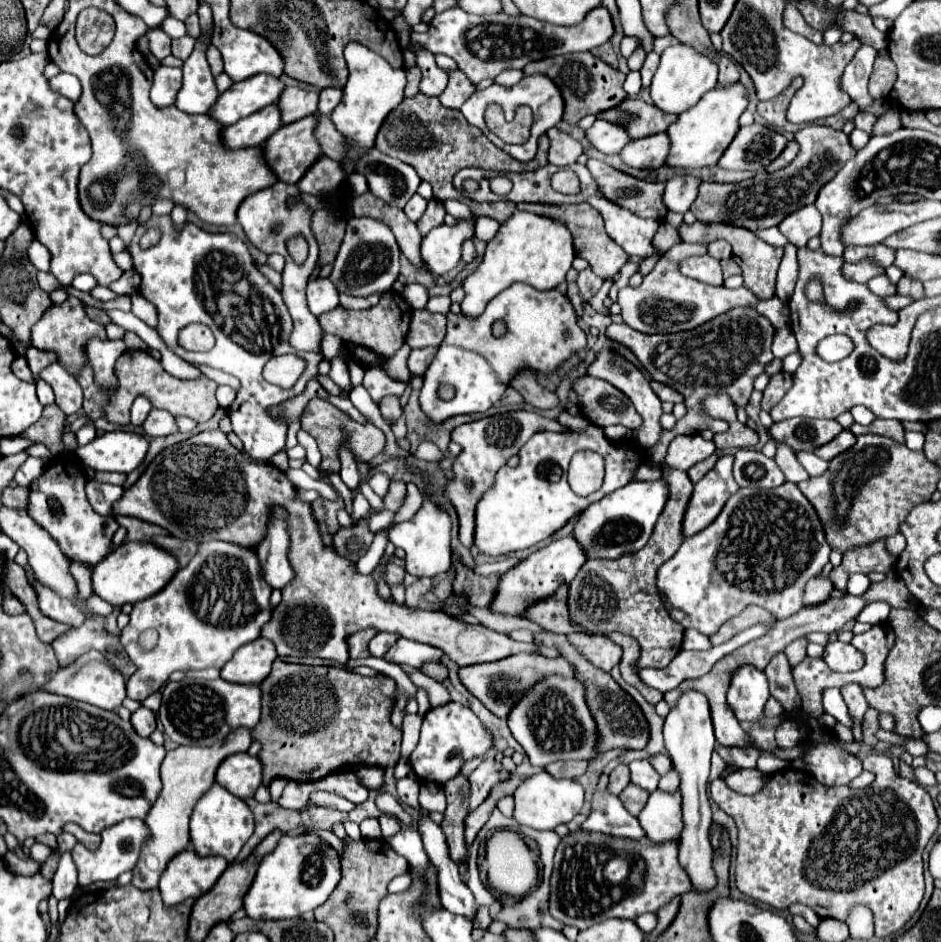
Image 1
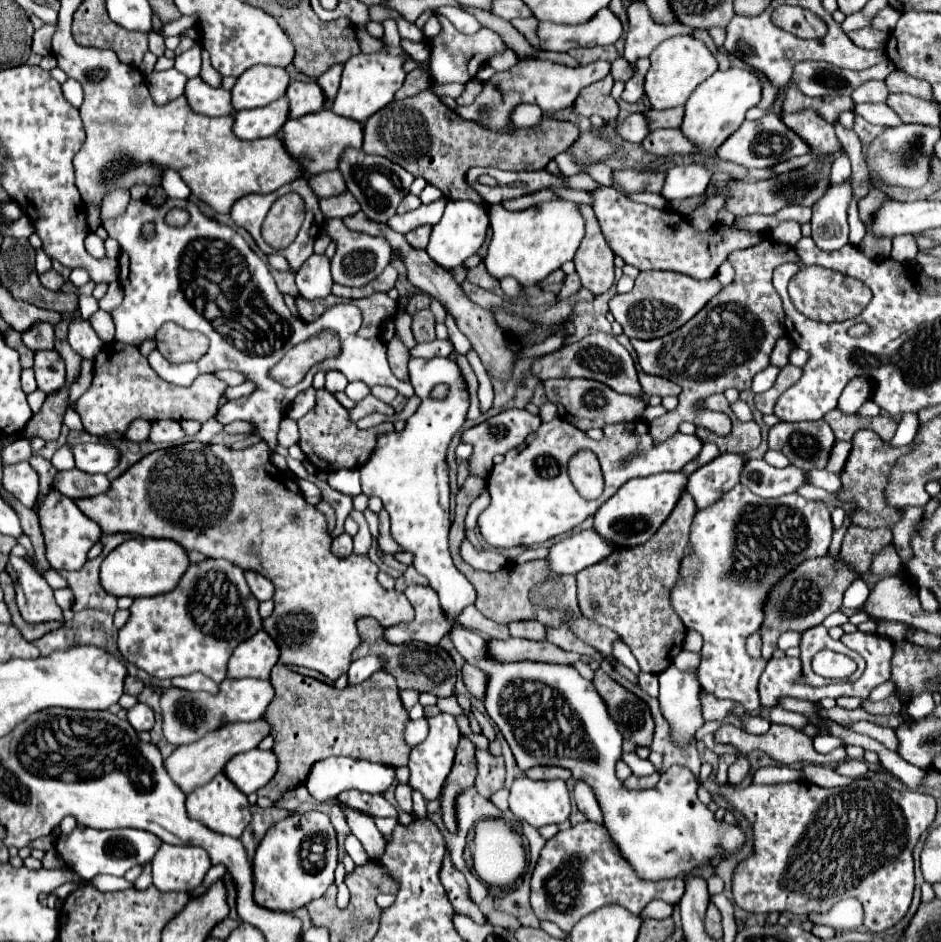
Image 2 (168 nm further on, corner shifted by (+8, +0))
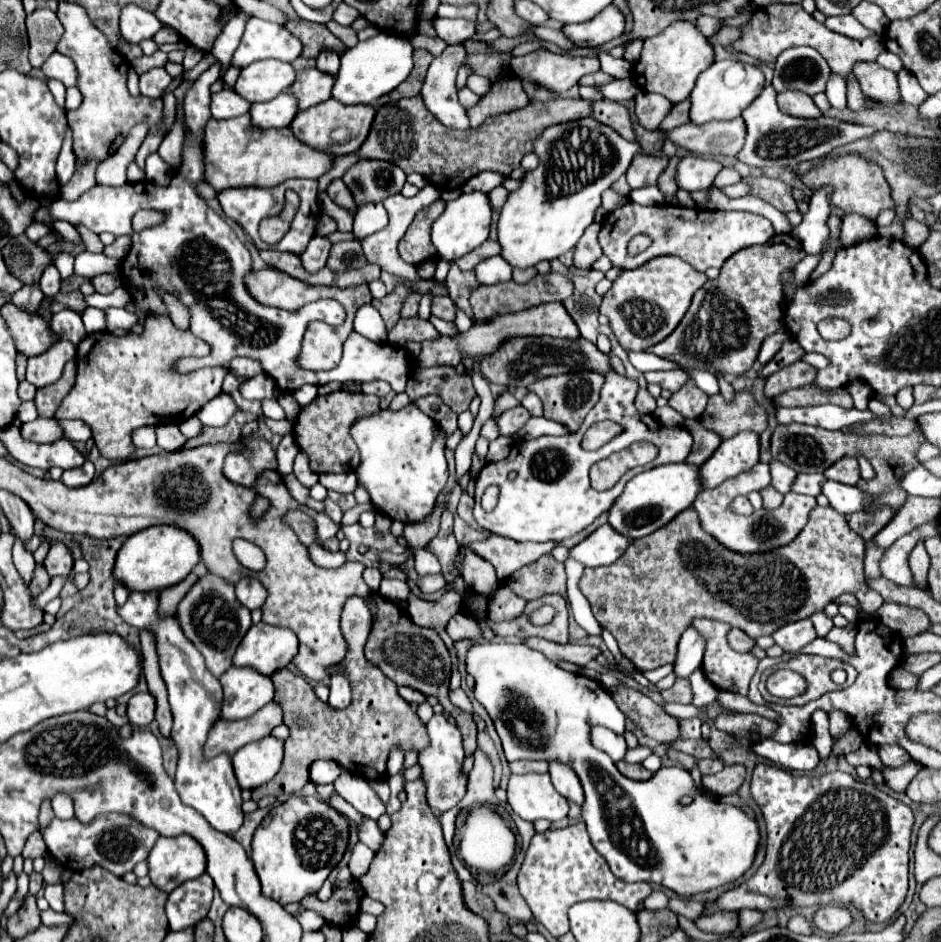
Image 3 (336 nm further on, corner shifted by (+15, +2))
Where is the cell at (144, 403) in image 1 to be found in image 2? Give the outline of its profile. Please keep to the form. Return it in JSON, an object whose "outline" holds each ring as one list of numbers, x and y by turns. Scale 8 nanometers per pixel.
{"outline":[[135,420,135,422,129,426,125,438,133,440,133,442,147,442,147,440,149,440,149,432,151,432,149,428,151,428,151,424,149,424,147,420]]}

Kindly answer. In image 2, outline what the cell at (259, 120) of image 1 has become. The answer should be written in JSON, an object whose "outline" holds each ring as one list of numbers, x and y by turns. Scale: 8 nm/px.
{"outline":[[279,98,267,106,239,110,235,114,235,134,243,140,255,140,265,136,275,136,287,122,287,98]]}

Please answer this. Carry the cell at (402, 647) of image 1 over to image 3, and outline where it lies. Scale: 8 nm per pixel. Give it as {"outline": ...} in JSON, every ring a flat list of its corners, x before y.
{"outline":[[336,672,330,680,330,698,328,704,332,708,346,708,350,704,350,680,346,672]]}

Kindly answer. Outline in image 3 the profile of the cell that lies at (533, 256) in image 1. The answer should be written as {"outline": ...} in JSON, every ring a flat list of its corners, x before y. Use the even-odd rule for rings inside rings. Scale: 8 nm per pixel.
{"outline":[[594,118,546,128,534,144,534,152,540,156,540,166,526,172,522,186,510,192,500,212,500,256,510,266,526,270,542,260,554,260,572,250,582,232,592,224,594,212,600,206,600,194,628,170,638,150,636,142,622,138,618,132,598,124],[602,136,606,136,606,140],[600,140,604,142,604,148,596,144]]}

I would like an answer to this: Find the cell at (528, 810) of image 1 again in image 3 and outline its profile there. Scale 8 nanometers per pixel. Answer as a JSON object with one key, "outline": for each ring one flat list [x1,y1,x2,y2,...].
{"outline":[[550,774,510,776,508,804,528,822,546,818,550,822,562,820,568,814,568,800,556,792]]}

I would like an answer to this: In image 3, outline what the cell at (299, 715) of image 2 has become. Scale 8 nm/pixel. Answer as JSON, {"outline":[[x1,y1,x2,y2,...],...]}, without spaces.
{"outline":[[352,596,344,606,342,616,342,632,348,640,348,658,340,662,340,668,348,670,350,686,352,686,352,702,348,708,336,710,330,708,328,702,322,702,316,694,312,684,308,684,302,676,290,672,288,668,276,670,270,678,274,682,276,694,274,702,280,704,284,712,284,724,290,728,290,736,284,742,284,760,280,772,260,788,252,790,252,800,258,802,260,798,272,794,294,794,300,792,302,786,308,782,308,768,318,758,336,760,348,772,356,776,368,778,384,778,386,760,394,746,400,750,422,750,428,746,426,726,418,720,416,712,410,704,400,698,396,692,396,684,388,680,372,662,364,658,364,644,370,630,370,612,364,606,364,600]]}

